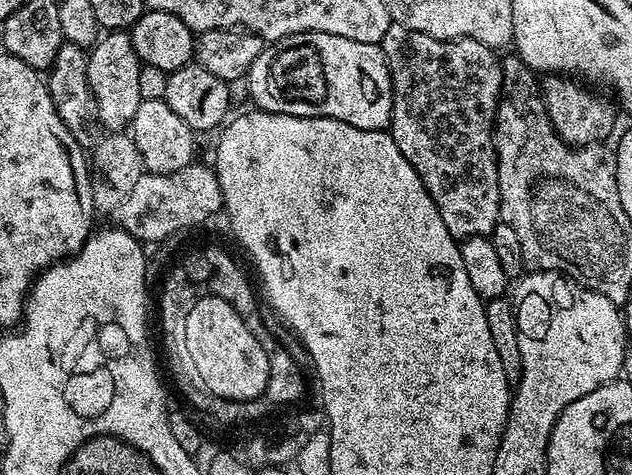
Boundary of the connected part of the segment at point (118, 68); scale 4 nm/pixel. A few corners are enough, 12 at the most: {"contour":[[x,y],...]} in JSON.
{"contour":[[131,33],[87,51],[98,122],[127,131],[142,100]]}

